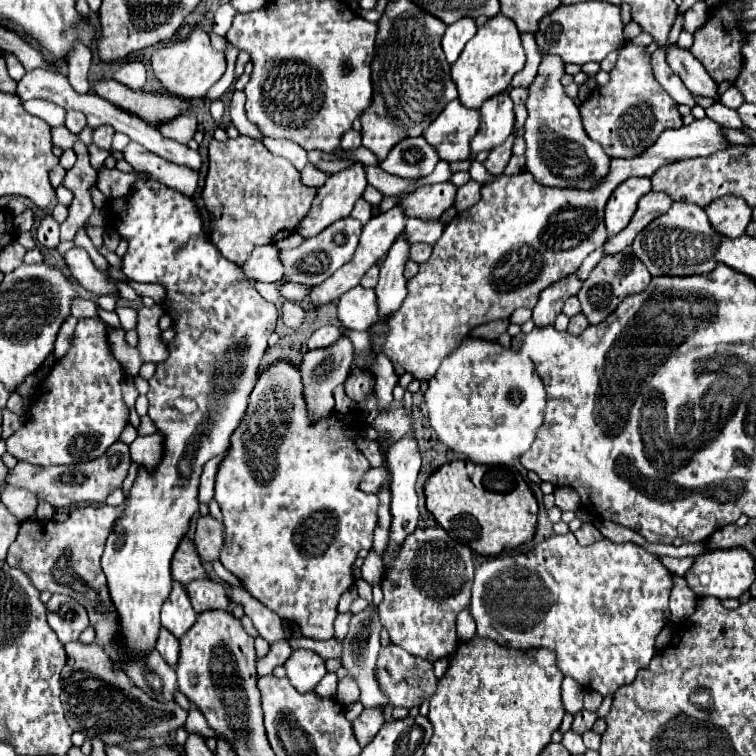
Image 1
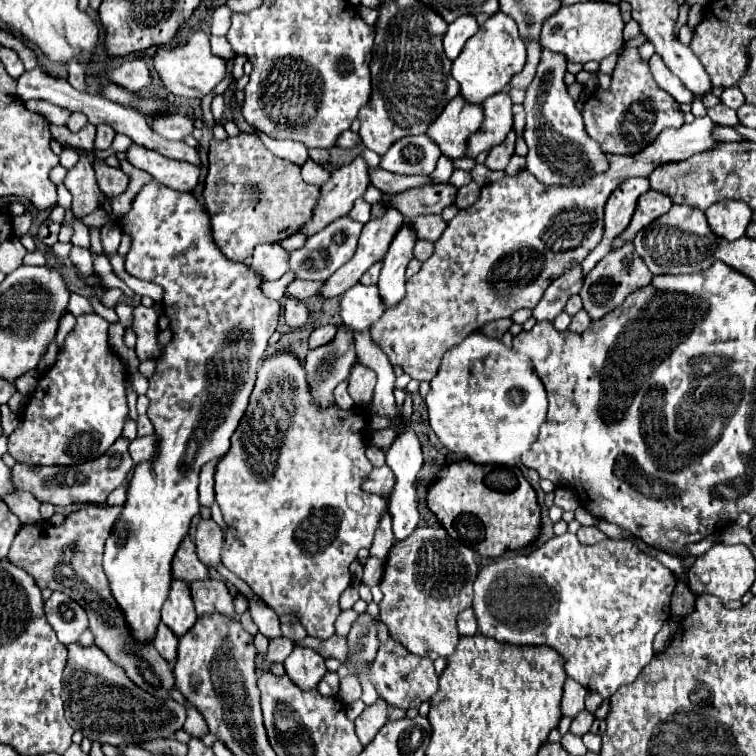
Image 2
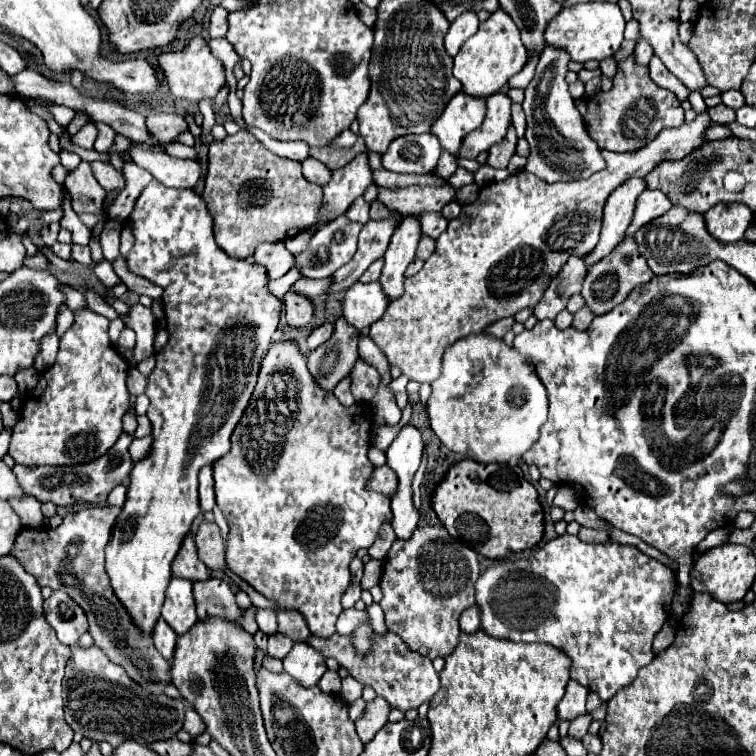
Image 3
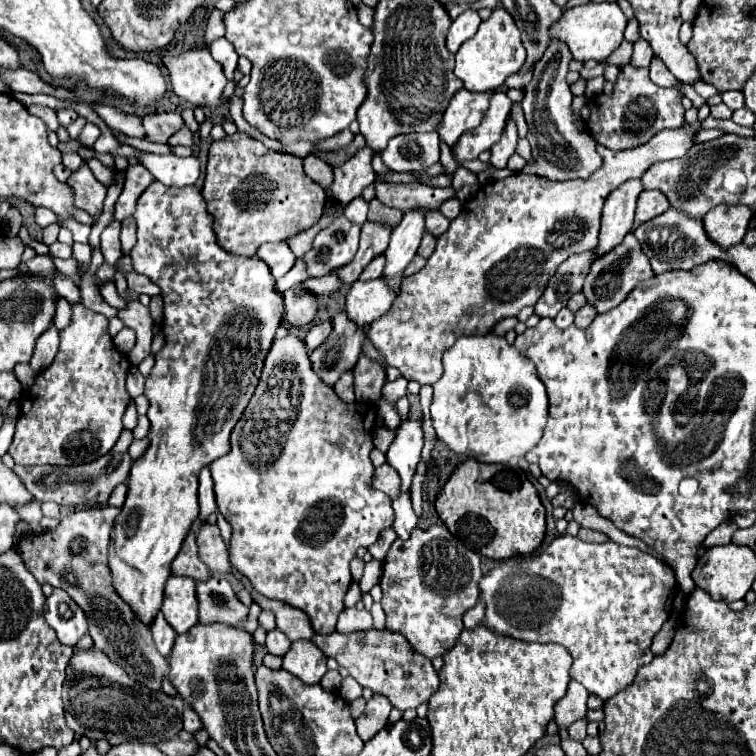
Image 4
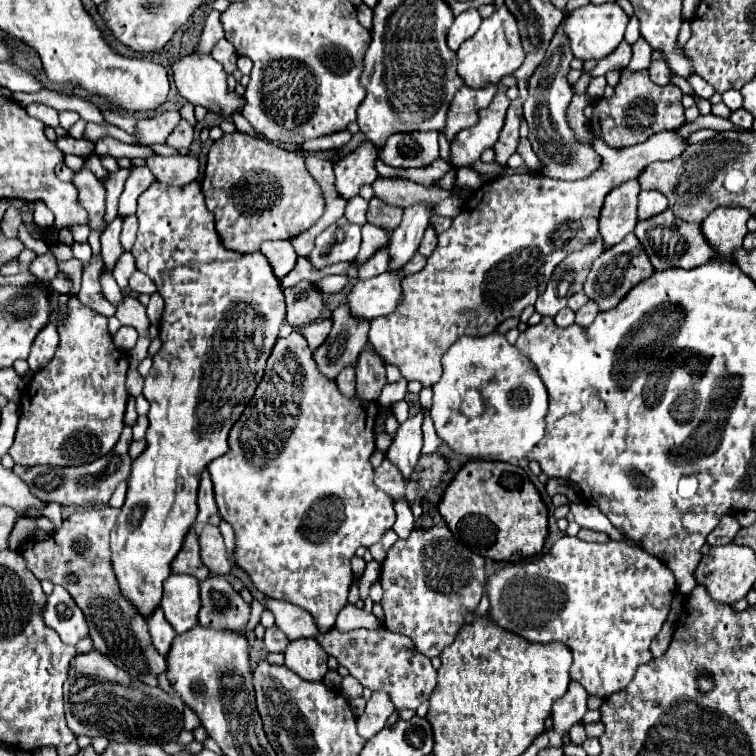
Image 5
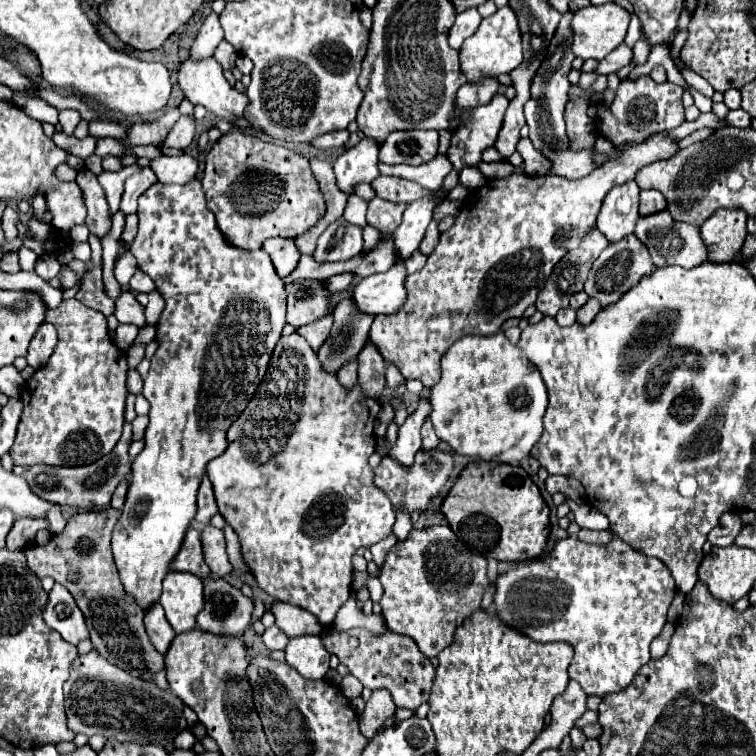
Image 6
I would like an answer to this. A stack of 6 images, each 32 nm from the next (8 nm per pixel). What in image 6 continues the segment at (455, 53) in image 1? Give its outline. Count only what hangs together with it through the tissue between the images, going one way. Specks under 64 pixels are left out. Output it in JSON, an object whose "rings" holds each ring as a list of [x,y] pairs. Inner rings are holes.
{"rings":[[[468,8],[468,10],[460,12],[456,16],[454,26],[450,28],[450,36],[448,36],[450,46],[458,50],[464,44],[464,40],[470,38],[476,32],[476,28],[480,26],[480,22],[482,22],[482,16],[478,14],[476,8]]]}

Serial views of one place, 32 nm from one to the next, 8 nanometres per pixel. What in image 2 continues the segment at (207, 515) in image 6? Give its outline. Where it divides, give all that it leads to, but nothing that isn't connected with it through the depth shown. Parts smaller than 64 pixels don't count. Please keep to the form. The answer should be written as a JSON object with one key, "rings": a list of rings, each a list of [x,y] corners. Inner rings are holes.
{"rings":[[[212,460],[208,464],[204,464],[204,468],[200,470],[200,504],[204,508],[210,508],[214,504],[214,466],[218,460]]]}

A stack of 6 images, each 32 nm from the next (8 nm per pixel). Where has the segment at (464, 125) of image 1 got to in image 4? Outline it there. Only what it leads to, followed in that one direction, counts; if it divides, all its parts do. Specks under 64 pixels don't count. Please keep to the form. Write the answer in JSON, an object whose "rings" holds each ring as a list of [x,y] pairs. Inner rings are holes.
{"rings":[[[466,88],[458,90],[450,100],[450,106],[444,112],[442,126],[438,128],[440,138],[452,148],[458,142],[458,136],[466,130],[472,130],[480,124],[484,110],[494,92],[468,92]]]}

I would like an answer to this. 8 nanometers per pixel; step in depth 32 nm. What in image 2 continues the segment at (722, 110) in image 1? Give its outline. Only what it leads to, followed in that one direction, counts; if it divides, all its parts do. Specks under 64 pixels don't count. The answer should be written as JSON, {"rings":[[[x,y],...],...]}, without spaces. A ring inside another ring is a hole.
{"rings":[[[718,104],[714,108],[708,108],[708,116],[716,122],[716,124],[722,124],[722,126],[734,126],[738,124],[738,116],[736,116],[736,110],[724,106],[724,104]]]}

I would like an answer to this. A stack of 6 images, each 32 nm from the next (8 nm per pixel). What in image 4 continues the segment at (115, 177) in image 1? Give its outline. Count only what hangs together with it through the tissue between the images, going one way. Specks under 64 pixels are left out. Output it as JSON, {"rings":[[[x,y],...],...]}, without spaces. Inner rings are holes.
{"rings":[[[92,158],[92,160],[88,160],[86,162],[88,164],[88,168],[92,170],[92,174],[104,184],[104,186],[108,186],[110,182],[112,182],[112,176],[114,176],[114,172],[110,170],[110,168],[106,168],[100,160],[96,160],[96,158]]]}

